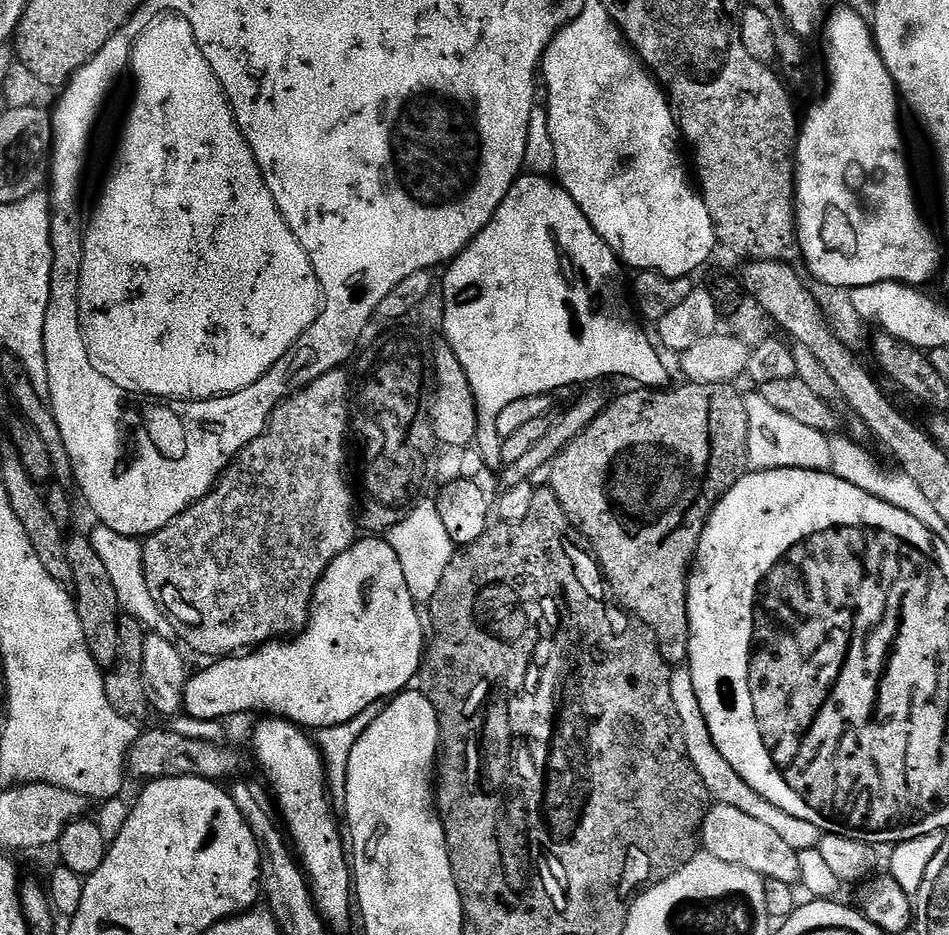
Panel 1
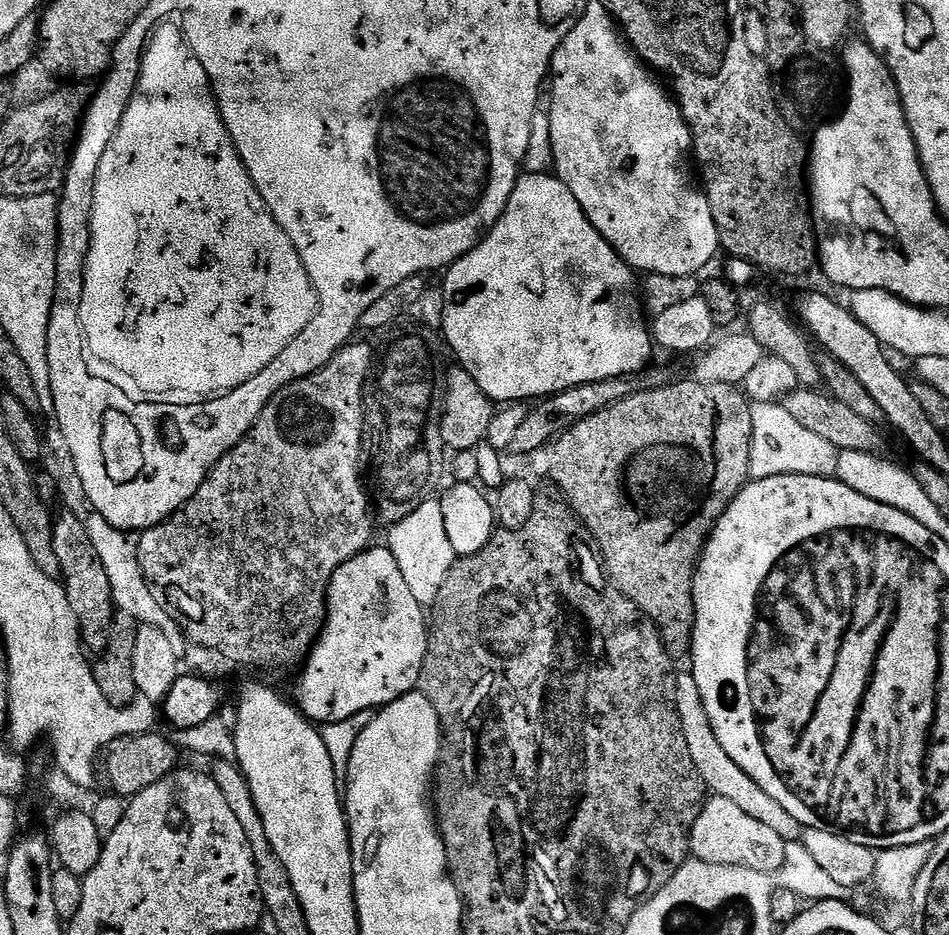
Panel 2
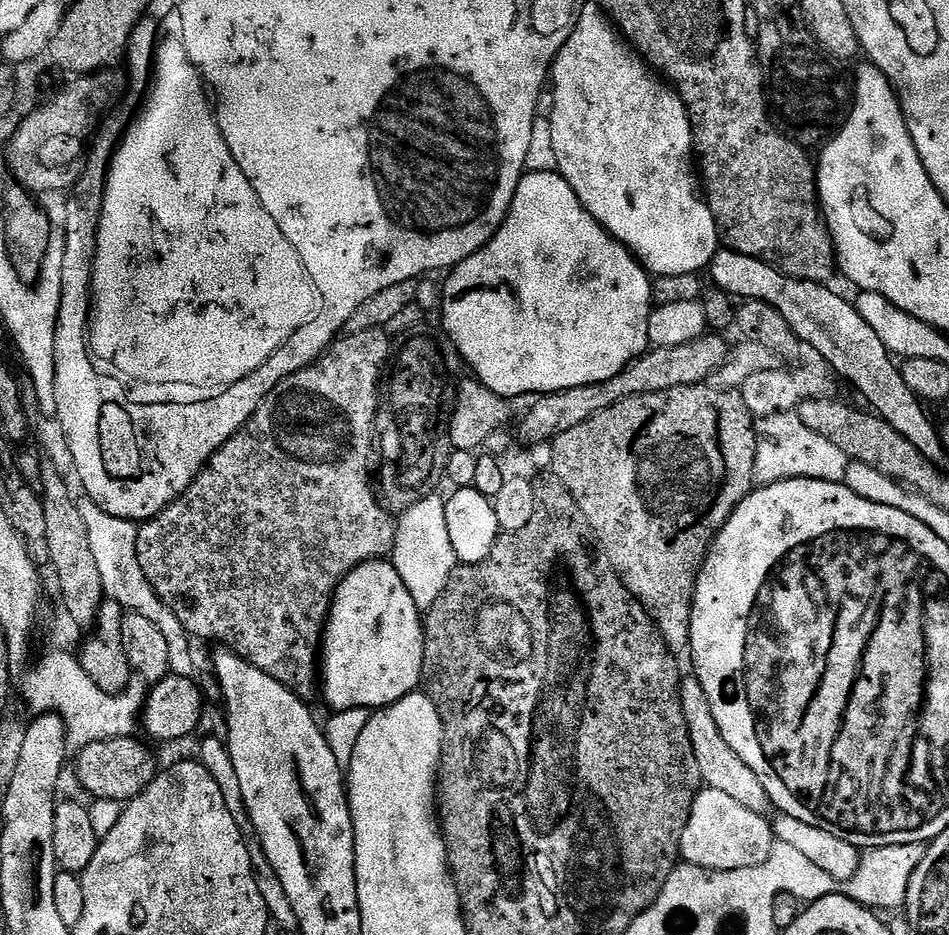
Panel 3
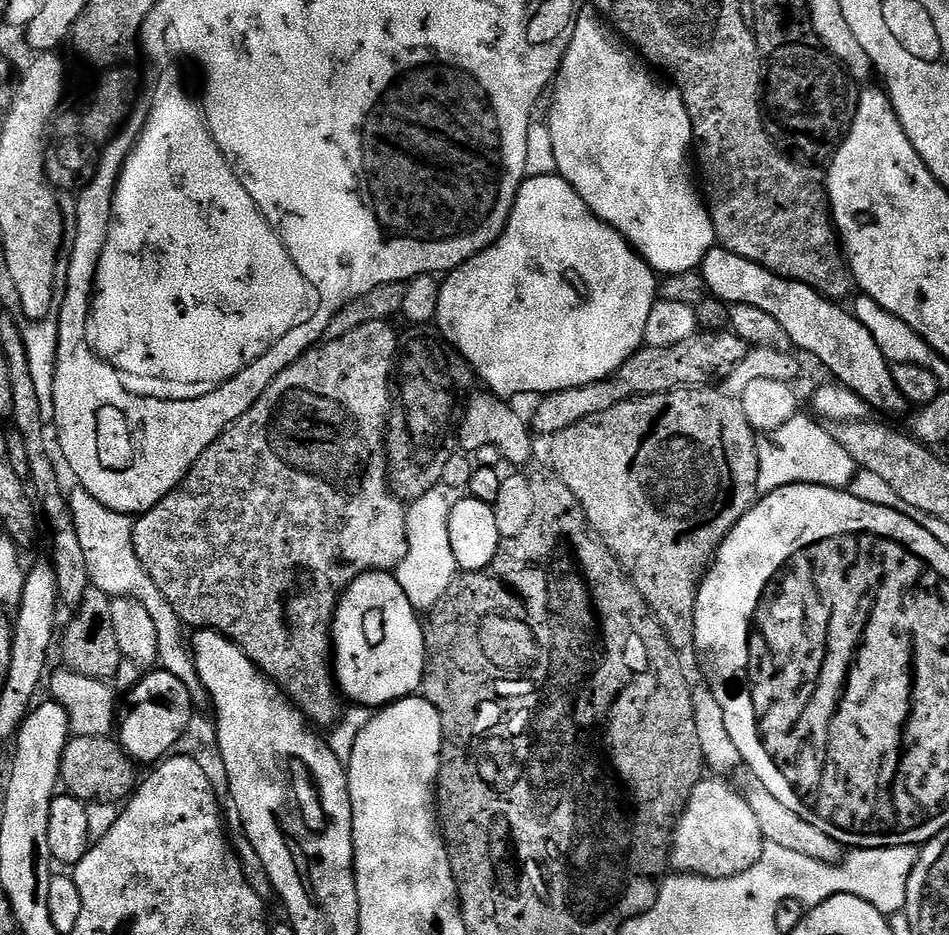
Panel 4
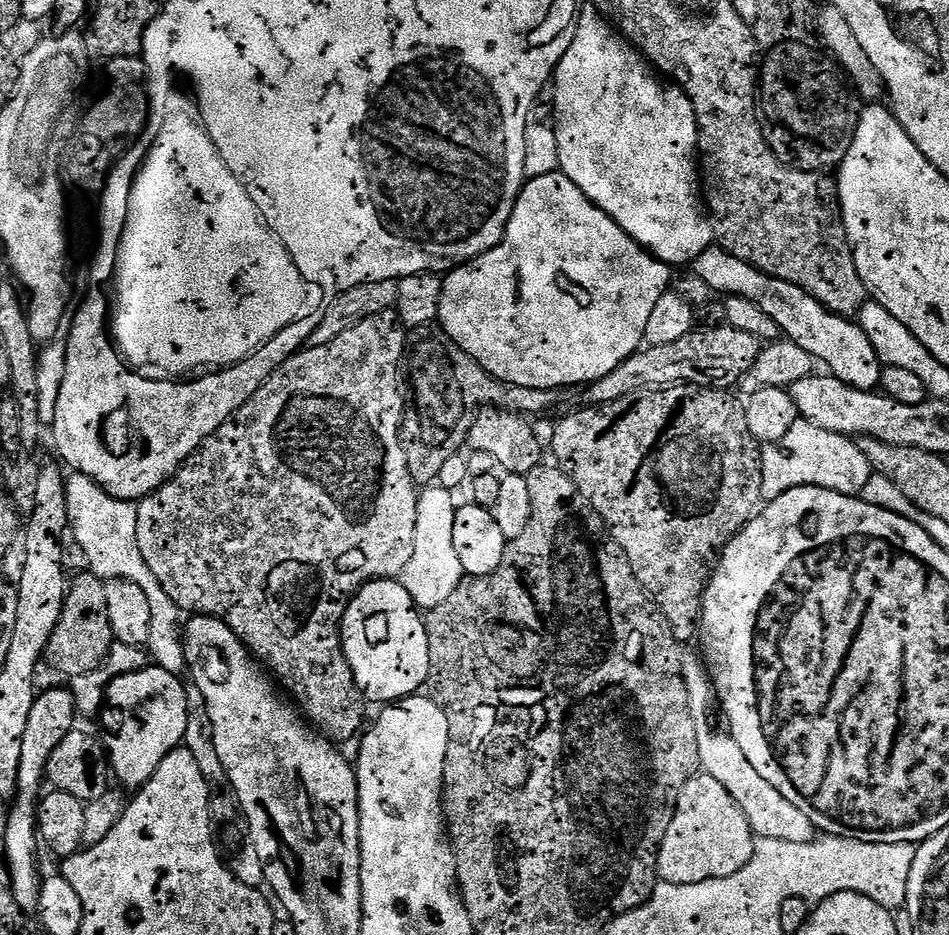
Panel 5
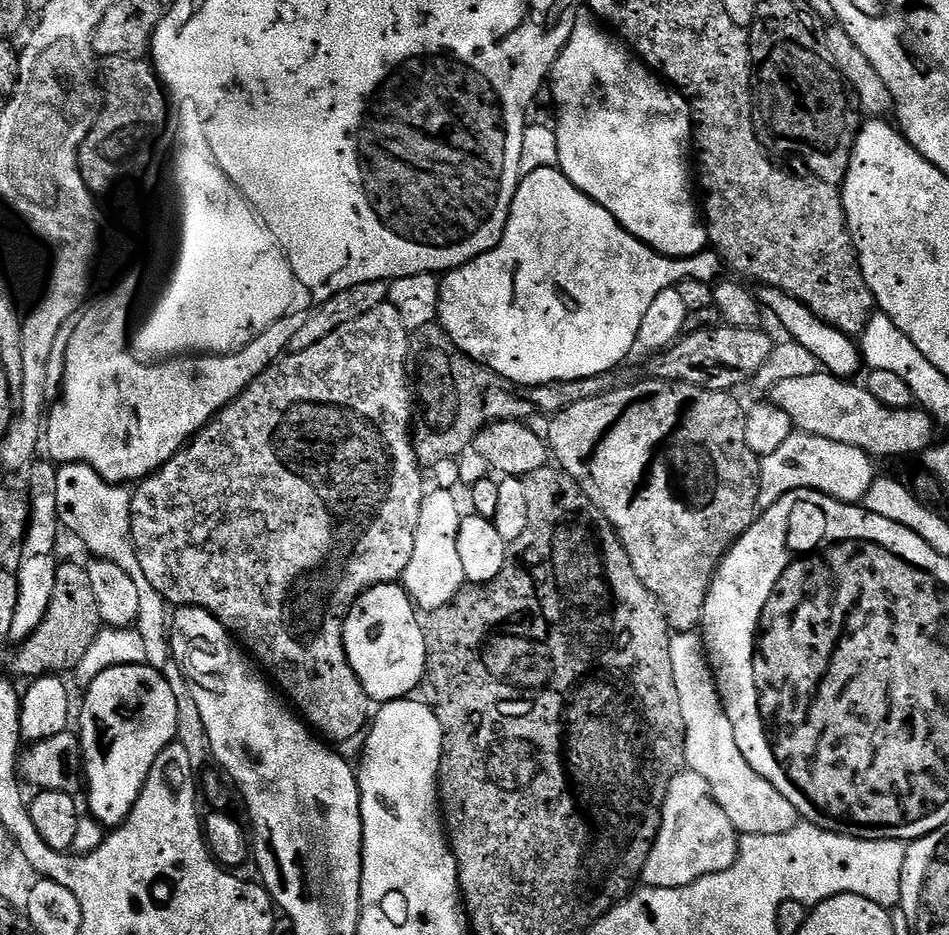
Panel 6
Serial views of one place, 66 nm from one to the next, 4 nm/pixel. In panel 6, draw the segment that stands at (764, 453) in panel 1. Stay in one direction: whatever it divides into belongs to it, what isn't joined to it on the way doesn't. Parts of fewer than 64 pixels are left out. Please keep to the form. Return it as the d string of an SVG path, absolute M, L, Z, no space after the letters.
M793 431L792 436L786 438L786 442L778 446L778 450L774 450L774 454L763 457L760 461L760 508L774 506L774 502L778 502L787 492L793 492L799 488L821 492L844 504L860 504L866 490L870 490L872 481L878 475L878 469L872 464L875 464L873 457L854 446L846 446L842 442L830 442L830 438L818 438L809 432Z

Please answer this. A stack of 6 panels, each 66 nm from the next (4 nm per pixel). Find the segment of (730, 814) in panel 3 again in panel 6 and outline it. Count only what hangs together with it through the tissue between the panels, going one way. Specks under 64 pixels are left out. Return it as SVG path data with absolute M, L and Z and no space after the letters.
M685 770L677 774L668 787L668 793L664 799L662 818L660 819L660 833L652 841L652 849L646 858L642 880L650 888L690 886L694 882L698 882L698 878L718 874L722 870L734 866L736 856L739 853L740 836L730 822L730 818L726 818L722 806L718 806L718 802L708 791L706 778L702 778L702 774L697 772Z

